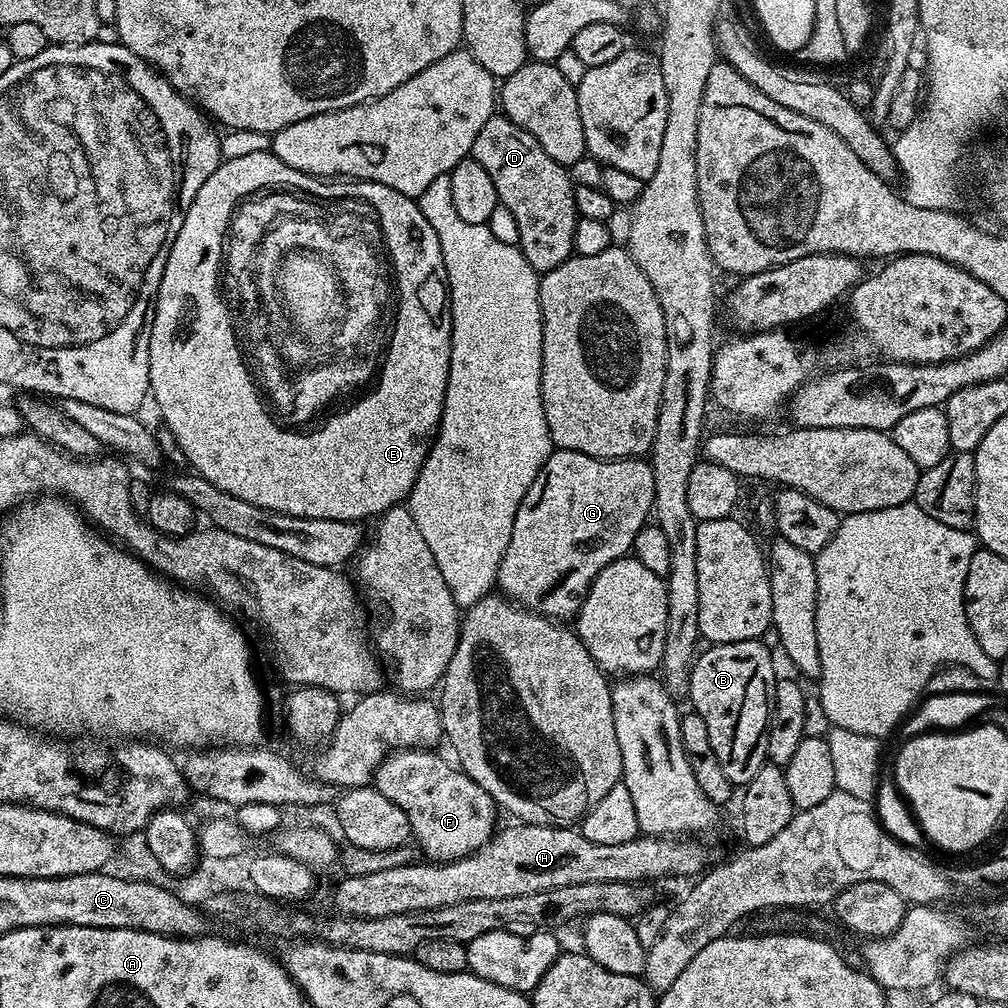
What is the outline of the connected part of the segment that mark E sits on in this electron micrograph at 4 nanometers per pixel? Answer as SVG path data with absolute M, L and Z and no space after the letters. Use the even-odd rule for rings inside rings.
M271 151L244 152L241 156L232 156L221 162L202 182L202 190L194 198L190 210L186 210L186 218L182 222L182 230L178 230L178 238L174 238L174 246L170 246L170 254L166 258L166 266L162 274L162 282L156 295L156 313L152 319L150 330L150 378L148 386L151 399L156 399L160 407L163 427L168 428L177 439L177 446L188 459L188 468L193 473L210 482L218 490L226 490L226 494L234 494L234 498L242 498L242 502L254 502L254 506L262 506L271 512L290 514L298 518L330 518L331 520L351 520L364 522L367 516L378 518L386 510L403 505L412 493L414 482L420 473L422 462L428 456L432 441L440 430L440 419L446 398L446 382L450 374L450 350L452 349L452 305L448 302L448 279L446 266L442 262L442 246L438 246L438 234L426 222L419 203L413 197L402 194L390 186L375 184L369 180L352 180L351 182L333 182L328 178L308 176L305 172L286 166ZM260 184L300 184L300 188L308 188L308 192L328 192L328 196L368 196L380 212L384 212L384 232L388 232L388 244L392 244L392 252L396 252L396 268L400 268L400 288L404 288L404 312L400 312L400 332L396 332L396 344L392 344L392 360L388 360L388 368L384 368L384 384L380 384L380 392L376 396L368 396L360 408L352 408L348 416L340 413L340 420L332 420L328 424L328 432L320 432L320 436L284 436L284 432L276 432L272 424L268 424L268 416L260 412L260 404L256 404L256 392L252 392L252 384L248 384L248 376L244 376L244 368L240 368L240 356L236 356L236 344L232 344L232 328L228 328L228 312L224 312L224 304L220 304L220 296L216 296L216 256L220 256L220 232L224 232L224 220L228 220L228 208L232 208L232 200L240 196L240 192L252 192L252 188L260 188Z

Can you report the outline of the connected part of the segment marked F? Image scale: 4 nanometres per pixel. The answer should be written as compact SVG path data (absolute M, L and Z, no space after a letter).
M423 748L392 752L378 766L374 787L404 811L412 827L411 835L429 861L460 860L492 839L498 828L498 806L478 782L461 772L455 763L447 764L438 753Z

